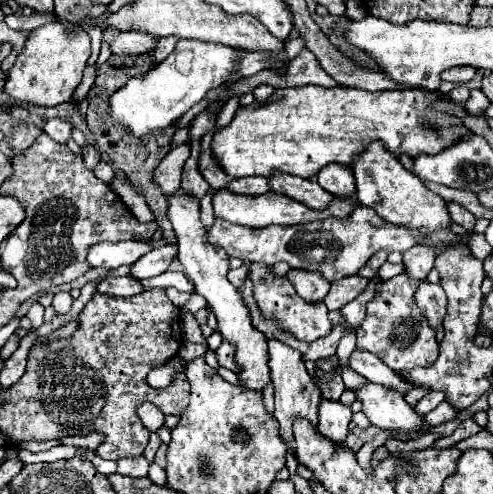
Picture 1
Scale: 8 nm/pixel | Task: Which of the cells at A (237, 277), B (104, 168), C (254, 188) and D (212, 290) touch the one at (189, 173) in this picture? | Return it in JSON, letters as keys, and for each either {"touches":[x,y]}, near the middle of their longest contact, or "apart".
{"A":"apart","B":"apart","C":"apart","D":{"touches":[189,194]}}

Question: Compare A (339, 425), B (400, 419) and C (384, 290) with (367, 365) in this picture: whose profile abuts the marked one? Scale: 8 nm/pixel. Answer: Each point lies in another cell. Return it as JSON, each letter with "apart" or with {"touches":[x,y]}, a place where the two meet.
{"A":"apart","B":{"touches":[386,387]},"C":{"touches":[379,359]}}

